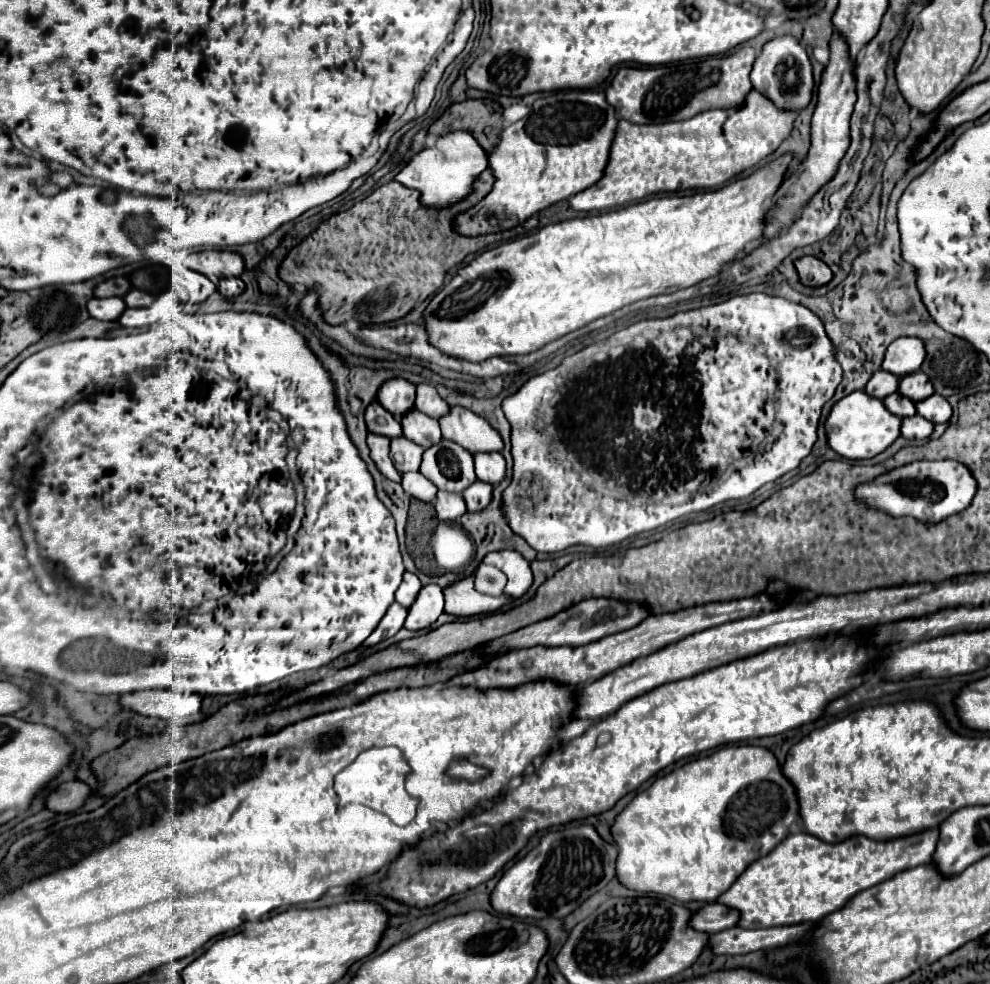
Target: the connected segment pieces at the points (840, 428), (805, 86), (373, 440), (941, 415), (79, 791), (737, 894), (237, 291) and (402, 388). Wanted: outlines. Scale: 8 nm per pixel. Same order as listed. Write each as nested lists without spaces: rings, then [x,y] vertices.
[[[854,392],[834,404],[826,420],[826,434],[830,448],[836,450],[840,456],[848,460],[864,460],[884,452],[900,436],[900,426],[902,418],[890,414],[882,400],[868,396],[866,392]]]
[[[778,36],[764,44],[760,56],[754,62],[750,80],[756,90],[760,90],[766,98],[774,100],[778,108],[784,110],[804,110],[812,98],[812,64],[808,52],[794,36]]]
[[[368,434],[368,448],[370,448],[370,458],[374,460],[374,464],[378,466],[378,470],[390,478],[392,482],[400,482],[400,474],[396,472],[388,452],[390,452],[390,440],[386,436],[380,434]]]
[[[932,394],[930,398],[926,400],[920,400],[916,402],[916,410],[922,418],[938,424],[938,422],[948,422],[952,418],[952,406],[950,402],[940,396],[940,394]]]
[[[64,782],[46,796],[46,808],[52,812],[74,812],[86,802],[88,794],[90,788],[84,782]]]
[[[936,828],[888,842],[854,836],[838,844],[826,844],[806,832],[790,834],[766,858],[752,862],[718,902],[738,910],[738,926],[746,930],[818,922],[826,914],[840,910],[858,892],[896,876],[898,872],[928,864],[936,840]]]
[[[222,278],[218,282],[218,292],[226,298],[236,298],[244,292],[244,282],[240,278]]]
[[[390,378],[378,388],[376,400],[398,418],[398,414],[404,414],[414,406],[416,398],[416,386],[404,378]]]

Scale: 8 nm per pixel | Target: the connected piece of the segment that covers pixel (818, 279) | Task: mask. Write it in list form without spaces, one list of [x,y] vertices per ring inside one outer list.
[[[802,256],[794,260],[794,266],[806,286],[824,286],[832,280],[832,270],[816,256]]]

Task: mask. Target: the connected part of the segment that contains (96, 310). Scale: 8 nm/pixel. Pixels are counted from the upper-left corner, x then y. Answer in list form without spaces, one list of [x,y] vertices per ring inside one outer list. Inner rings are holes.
[[[92,298],[88,302],[88,312],[96,320],[118,320],[124,310],[126,304],[122,298]]]

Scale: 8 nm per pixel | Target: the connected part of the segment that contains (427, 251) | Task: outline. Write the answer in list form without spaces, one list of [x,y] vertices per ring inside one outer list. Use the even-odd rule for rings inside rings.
[[[486,170],[480,174],[474,194],[470,198],[458,202],[458,206],[452,206],[450,210],[424,210],[418,202],[418,192],[410,190],[398,182],[388,182],[380,186],[376,192],[372,192],[366,200],[354,204],[350,210],[340,212],[326,220],[318,230],[314,230],[308,238],[304,238],[296,248],[288,252],[280,266],[280,278],[288,284],[306,284],[310,286],[312,276],[312,288],[320,292],[320,308],[324,312],[324,318],[328,324],[344,324],[348,320],[358,320],[360,324],[386,324],[404,318],[418,302],[424,302],[430,294],[438,292],[444,284],[444,276],[450,268],[460,264],[470,252],[476,252],[482,248],[482,238],[468,238],[458,234],[452,228],[452,222],[458,214],[470,210],[476,206],[494,186],[494,174],[492,170]],[[356,252],[362,260],[368,260],[372,268],[368,270],[374,274],[376,280],[364,280],[364,272],[352,270],[348,266],[350,258],[356,258]]]

